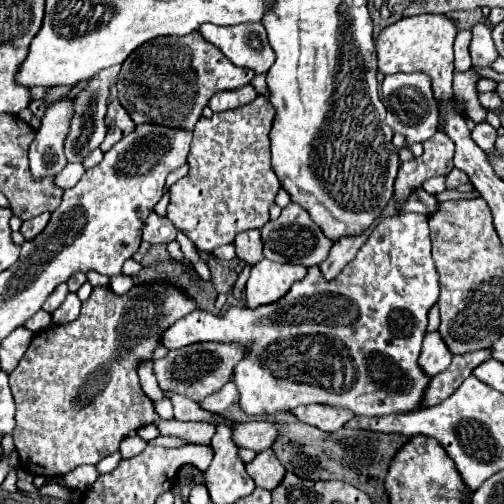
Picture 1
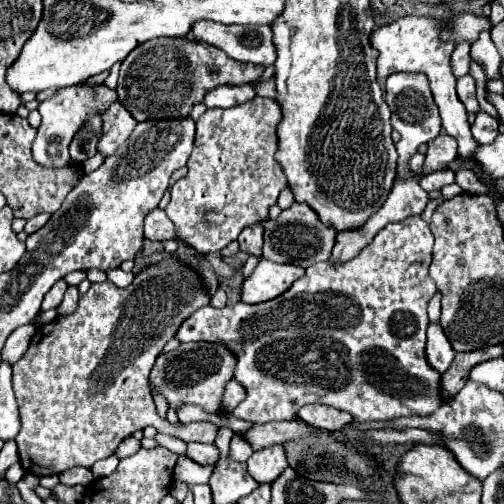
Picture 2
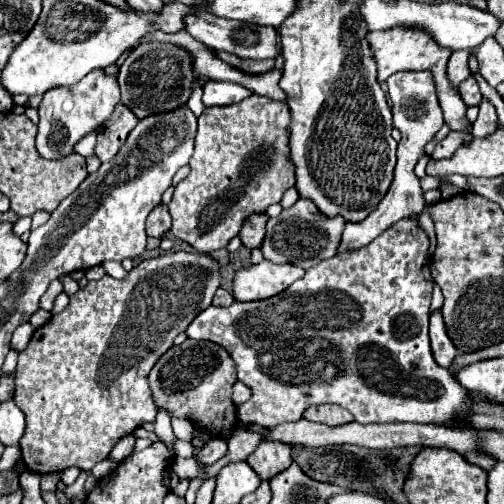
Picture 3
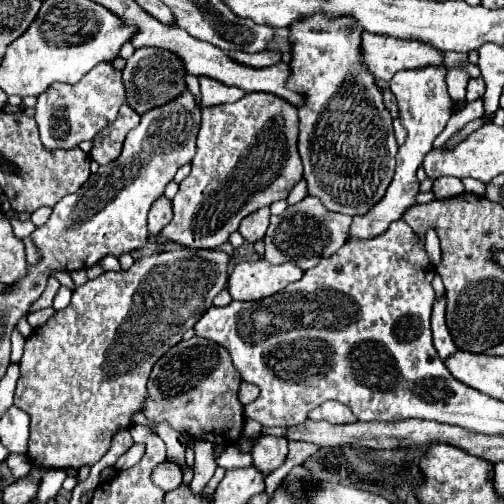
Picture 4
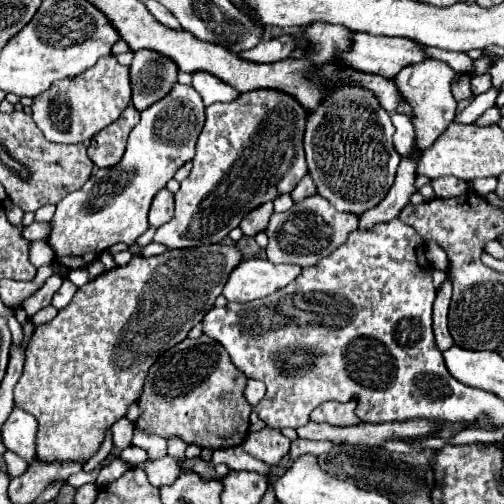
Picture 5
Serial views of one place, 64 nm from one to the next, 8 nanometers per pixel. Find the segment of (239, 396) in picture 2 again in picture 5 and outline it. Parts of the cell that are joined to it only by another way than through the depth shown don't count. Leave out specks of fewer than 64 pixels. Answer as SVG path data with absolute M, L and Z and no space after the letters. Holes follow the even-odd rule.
M248 380L244 388L244 398L248 400L248 404L258 404L264 398L264 384L256 380Z

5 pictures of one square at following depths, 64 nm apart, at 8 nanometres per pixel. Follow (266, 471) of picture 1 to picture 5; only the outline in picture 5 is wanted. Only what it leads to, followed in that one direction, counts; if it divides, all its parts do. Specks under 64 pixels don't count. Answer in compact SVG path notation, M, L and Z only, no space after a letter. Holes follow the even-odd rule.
M262 428L260 432L250 432L242 444L242 448L252 454L256 460L262 460L268 466L278 466L280 460L290 450L290 440L274 428Z

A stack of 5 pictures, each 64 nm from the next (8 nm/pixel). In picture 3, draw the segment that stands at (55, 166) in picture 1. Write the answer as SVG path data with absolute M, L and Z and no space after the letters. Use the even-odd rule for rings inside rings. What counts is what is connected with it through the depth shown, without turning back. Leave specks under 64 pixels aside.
M104 70L90 72L88 76L84 76L84 80L80 80L74 86L60 86L48 90L38 106L38 114L40 114L38 136L36 136L38 154L46 160L58 160L68 156L76 140L100 128L118 102L120 102L118 82L114 76L106 76Z

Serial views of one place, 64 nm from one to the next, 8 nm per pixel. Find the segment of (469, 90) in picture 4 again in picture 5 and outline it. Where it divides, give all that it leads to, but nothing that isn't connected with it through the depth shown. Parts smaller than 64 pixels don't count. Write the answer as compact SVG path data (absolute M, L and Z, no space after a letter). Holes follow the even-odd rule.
M480 74L480 76L474 76L472 78L472 94L478 96L478 94L484 94L486 90L490 90L490 80L488 80L488 74Z

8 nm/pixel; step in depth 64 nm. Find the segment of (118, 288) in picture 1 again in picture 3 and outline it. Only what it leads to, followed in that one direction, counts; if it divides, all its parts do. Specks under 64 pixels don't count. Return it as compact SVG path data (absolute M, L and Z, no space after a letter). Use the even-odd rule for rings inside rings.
M108 262L108 264L104 264L104 270L108 276L112 276L116 280L124 280L128 276L128 272L122 268L120 262Z

